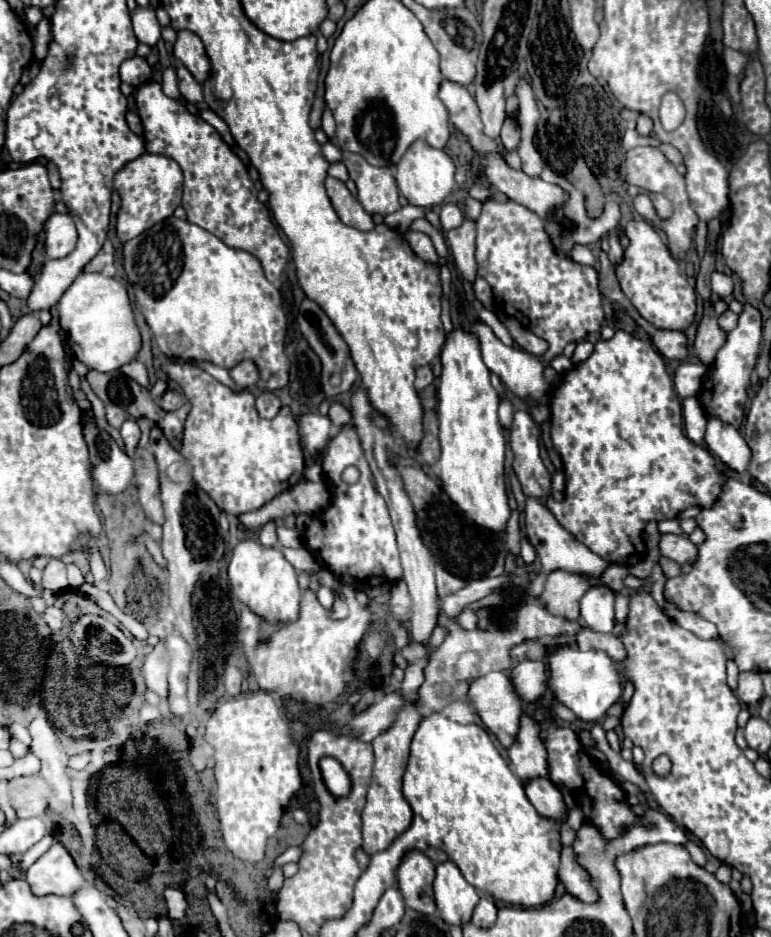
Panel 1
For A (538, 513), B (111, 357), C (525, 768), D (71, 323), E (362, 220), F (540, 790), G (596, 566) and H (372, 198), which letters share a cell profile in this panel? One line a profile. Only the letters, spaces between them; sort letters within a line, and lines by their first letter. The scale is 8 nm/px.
A G
B D
C
E
F
H

